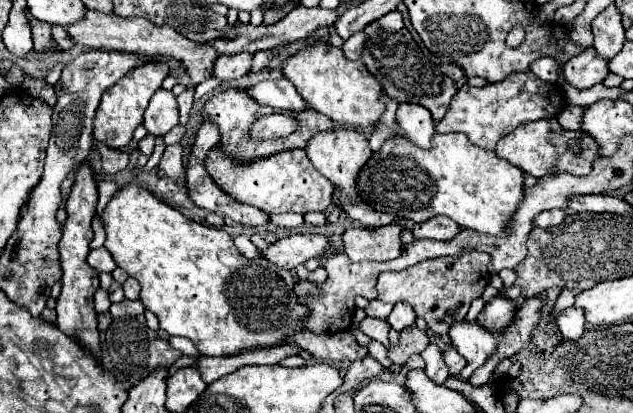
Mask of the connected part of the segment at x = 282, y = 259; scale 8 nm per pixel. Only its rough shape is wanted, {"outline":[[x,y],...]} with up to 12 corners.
{"outline":[[288,235],[262,251],[284,269],[332,249],[328,235]]}

